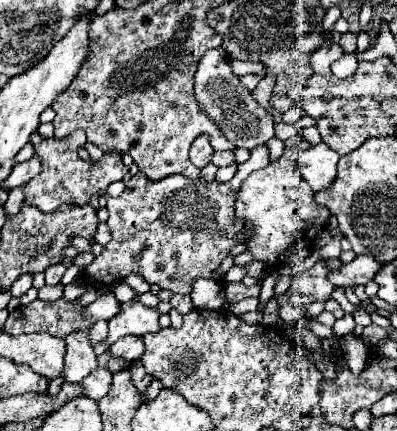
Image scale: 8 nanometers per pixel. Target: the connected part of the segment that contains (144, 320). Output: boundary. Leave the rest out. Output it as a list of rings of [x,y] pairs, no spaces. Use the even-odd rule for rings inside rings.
[[[136,300],[120,304],[120,312],[108,322],[110,330],[108,336],[102,340],[102,344],[112,346],[120,336],[128,336],[128,334],[142,336],[146,332],[158,332],[160,330],[158,316],[160,314],[156,308],[148,308]]]

